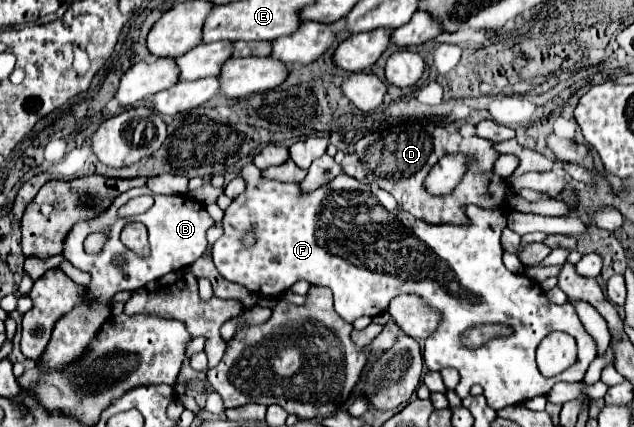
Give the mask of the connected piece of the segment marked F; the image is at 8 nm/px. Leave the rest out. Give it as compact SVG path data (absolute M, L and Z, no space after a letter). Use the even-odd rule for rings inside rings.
M250 163L242 169L242 177L248 187L242 195L238 195L230 207L224 211L224 235L214 243L212 257L220 275L228 281L234 281L246 287L250 293L258 293L264 297L280 297L288 291L296 281L306 279L312 285L326 285L334 293L336 313L346 321L354 323L360 317L376 317L386 311L392 297L400 293L418 293L422 299L442 311L442 325L424 341L424 363L430 371L440 371L444 367L454 367L460 371L460 385L456 385L456 393L460 399L468 397L470 387L474 383L484 387L484 397L488 405L498 411L508 405L516 405L528 401L536 395L548 395L554 383L558 381L582 381L588 365L596 359L596 341L580 323L574 307L570 303L554 305L544 295L542 287L528 279L522 273L510 273L502 263L502 245L500 235L506 227L506 211L504 209L482 209L470 205L468 223L464 225L430 225L426 221L414 219L410 213L398 209L394 197L378 185L358 181L348 175L338 175L326 189L318 189L310 193L310 197L298 197L296 183L280 183L264 179L262 173ZM246 231L256 233L256 245L244 247L242 235ZM478 325L510 325L514 329L512 335L494 337L482 347L468 349L462 345L460 337L468 327ZM552 331L566 331L578 343L578 359L572 367L568 367L562 375L552 379L540 375L534 353L540 341Z

